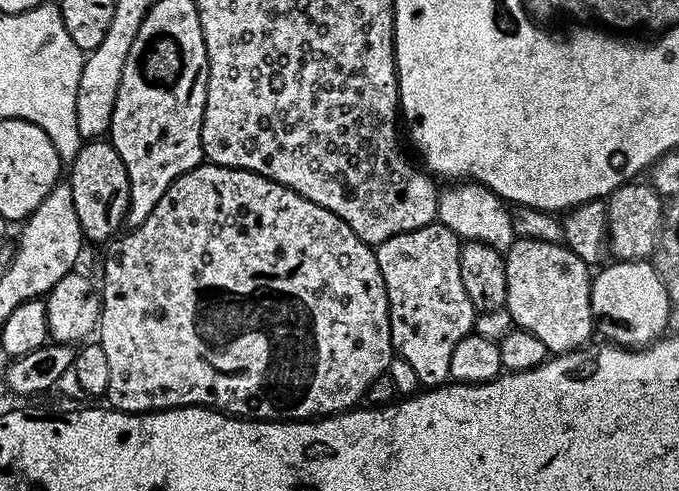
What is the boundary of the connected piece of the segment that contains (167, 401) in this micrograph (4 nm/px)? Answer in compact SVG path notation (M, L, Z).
M201 162L194 170L179 176L170 190L158 198L158 206L150 210L146 222L113 239L106 249L104 288L102 284L99 289L98 343L106 350L110 369L106 400L117 412L160 412L163 408L203 406L246 420L314 420L357 407L367 397L374 378L388 371L394 355L390 314L386 282L382 282L382 270L378 270L373 245L358 238L338 214L302 198L302 194L270 178L241 168Z

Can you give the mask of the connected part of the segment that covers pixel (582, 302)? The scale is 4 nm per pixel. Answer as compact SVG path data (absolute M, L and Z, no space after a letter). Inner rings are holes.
M517 239L504 253L506 262L506 306L512 315L515 327L534 334L548 347L549 353L574 352L585 347L594 336L594 321L590 294L592 293L593 273L590 265L578 254L571 252L563 243L551 244L541 240Z

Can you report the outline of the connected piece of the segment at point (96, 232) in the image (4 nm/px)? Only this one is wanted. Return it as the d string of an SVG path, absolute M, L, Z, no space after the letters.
M101 138L85 141L69 170L68 183L74 199L74 210L85 239L89 243L107 243L121 231L127 221L130 192L125 163L114 150L111 141Z

